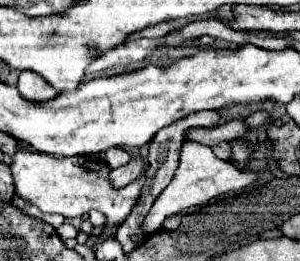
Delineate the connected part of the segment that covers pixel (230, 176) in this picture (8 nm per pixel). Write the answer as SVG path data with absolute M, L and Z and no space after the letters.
M185 141L181 147L181 159L179 159L179 167L175 171L173 181L165 187L165 191L159 195L159 199L153 203L149 215L143 221L143 231L145 233L155 233L161 229L163 221L171 215L177 215L189 207L195 205L203 205L207 201L211 201L217 195L223 195L227 191L241 191L247 185L251 185L257 179L257 173L253 171L241 171L235 165L231 165L229 161L221 161L213 155L211 147L195 143L195 141Z

